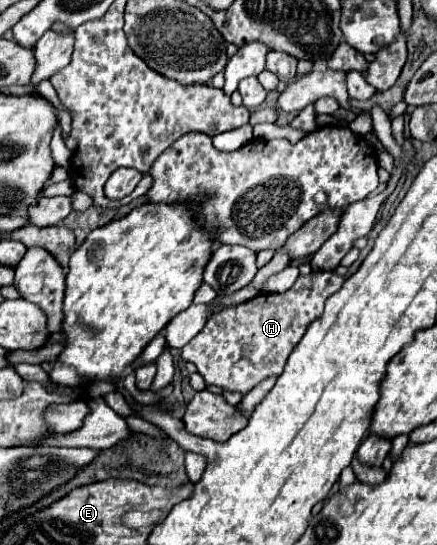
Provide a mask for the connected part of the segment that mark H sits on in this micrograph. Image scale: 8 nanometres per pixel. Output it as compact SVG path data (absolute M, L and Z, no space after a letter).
M311 272L307 276L299 276L297 282L283 294L263 292L245 304L219 310L219 314L211 314L205 328L187 346L183 346L181 356L185 358L185 362L193 362L197 366L199 374L205 378L207 384L215 384L215 386L221 386L223 390L247 394L263 378L277 376L283 372L291 350L303 338L307 326L321 316L325 300L333 292L337 292L343 286L343 282L345 282L345 276L339 276L335 272Z

